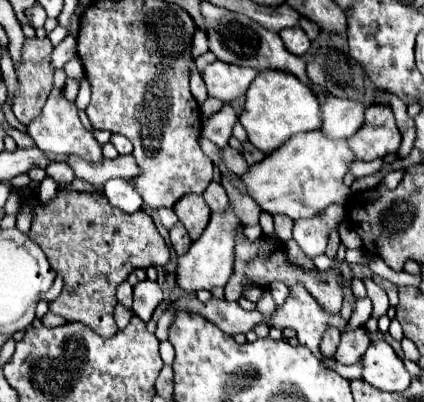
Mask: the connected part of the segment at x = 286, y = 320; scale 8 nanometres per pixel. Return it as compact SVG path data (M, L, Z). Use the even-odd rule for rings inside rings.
M294 284L294 286L290 286L290 294L288 294L284 306L276 306L276 310L274 310L272 320L268 322L268 326L270 326L270 328L278 328L278 330L294 328L294 330L298 332L298 340L300 340L300 344L308 346L310 351L319 360L334 361L333 359L323 357L319 349L320 338L322 338L326 326L336 326L338 330L342 330L342 328L346 326L346 322L344 322L340 316L328 316L328 314L316 304L316 300L312 298L312 294L304 288L304 284Z

